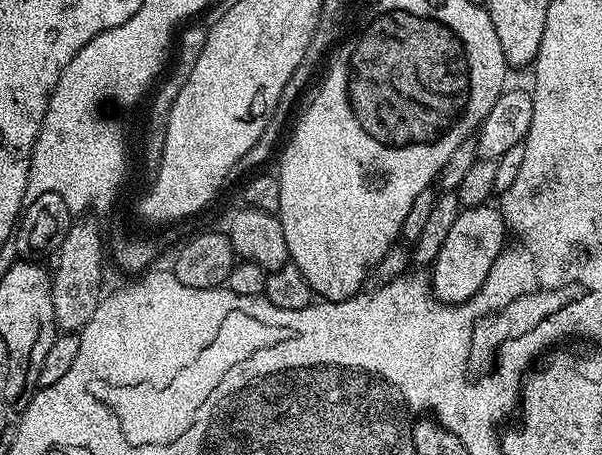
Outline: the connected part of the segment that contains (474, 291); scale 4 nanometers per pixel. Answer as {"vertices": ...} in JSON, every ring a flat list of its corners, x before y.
{"vertices":[[475,207,459,212,445,243,441,243,441,251,429,273,429,284,434,296,444,305,460,305,477,295,493,263,508,244,509,230,502,212,498,208,491,208]]}

